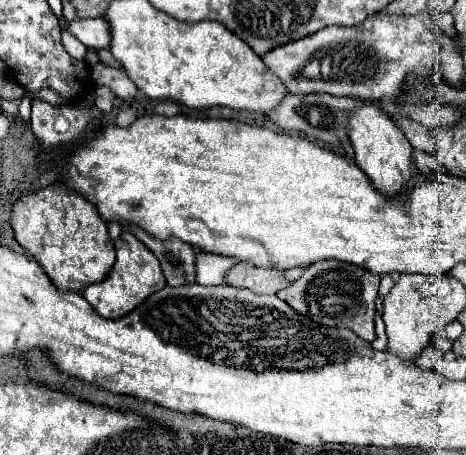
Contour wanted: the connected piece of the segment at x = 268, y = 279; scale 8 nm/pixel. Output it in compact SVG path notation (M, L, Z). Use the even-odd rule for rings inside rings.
M241 261L227 273L227 283L233 287L251 289L259 295L271 295L271 293L277 293L279 289L285 289L291 281L285 279L285 271L279 271L273 267L263 269L263 267L251 265L249 261Z

